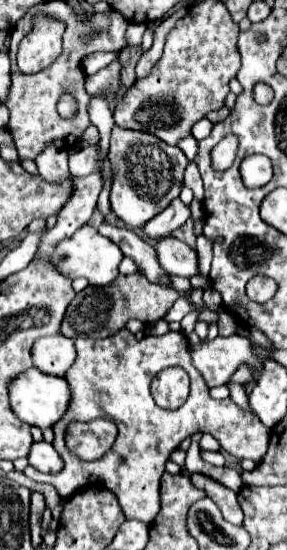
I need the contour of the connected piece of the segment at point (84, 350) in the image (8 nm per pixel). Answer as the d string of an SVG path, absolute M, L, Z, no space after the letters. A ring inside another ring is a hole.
M126 328L104 338L76 338L76 360L66 372L70 384L70 406L66 414L54 424L54 448L64 460L62 472L42 474L34 468L26 468L24 474L36 482L46 482L56 488L60 498L72 498L82 486L100 484L112 490L128 520L140 520L150 524L160 512L160 474L172 450L180 446L186 436L202 430L212 434L222 450L236 458L250 458L260 462L268 450L270 430L250 412L236 406L232 400L212 400L206 382L198 370L194 370L188 352L188 340L180 332L164 336L144 336L138 340ZM168 366L182 366L190 374L190 396L180 410L160 410L150 394L150 380L154 374ZM108 418L118 426L118 438L112 448L94 462L82 462L74 454L64 450L64 426L70 420Z

